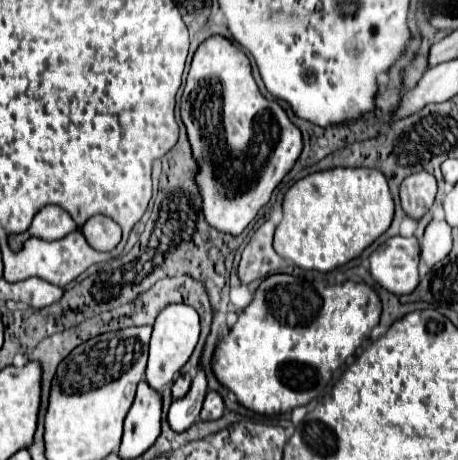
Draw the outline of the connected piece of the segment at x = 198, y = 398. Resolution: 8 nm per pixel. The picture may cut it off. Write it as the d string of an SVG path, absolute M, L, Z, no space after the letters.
M199 365L189 393L183 399L175 399L169 409L169 423L173 431L185 431L187 427L191 427L191 423L195 423L195 419L199 417L205 393L207 393L207 375Z

